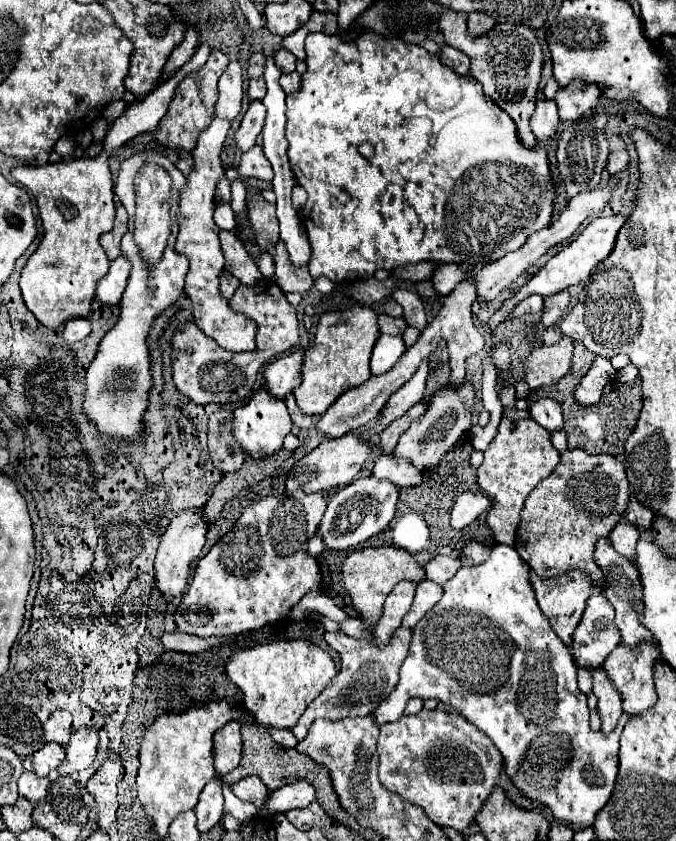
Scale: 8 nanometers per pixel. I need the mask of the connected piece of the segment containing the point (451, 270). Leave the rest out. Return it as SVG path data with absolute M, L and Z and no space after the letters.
M441 264L433 276L431 276L431 282L435 284L437 292L441 296L447 296L463 278L465 278L467 270L465 268L457 268L455 264Z

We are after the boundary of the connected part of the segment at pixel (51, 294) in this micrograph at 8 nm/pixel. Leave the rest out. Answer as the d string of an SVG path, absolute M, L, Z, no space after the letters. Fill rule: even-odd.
M99 154L95 158L81 156L71 160L61 160L45 166L17 166L11 170L11 176L29 188L37 200L41 222L43 222L43 238L39 248L27 260L21 272L21 292L27 308L35 314L35 318L47 328L59 328L71 318L87 316L91 310L91 302L95 296L97 282L109 272L109 260L105 250L99 244L99 236L113 228L115 206L113 206L113 180L107 164L107 154Z

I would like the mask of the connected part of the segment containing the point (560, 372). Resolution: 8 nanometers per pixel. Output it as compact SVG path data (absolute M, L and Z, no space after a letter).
M561 338L553 346L541 346L523 360L523 380L531 390L537 390L545 384L555 384L569 372L571 356L573 342L569 338Z

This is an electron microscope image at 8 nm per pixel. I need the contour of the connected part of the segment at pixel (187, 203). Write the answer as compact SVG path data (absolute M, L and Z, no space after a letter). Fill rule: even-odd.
M215 118L205 132L201 132L197 146L193 150L193 172L187 176L187 184L181 190L181 202L177 212L179 222L179 236L177 236L177 252L185 254L189 258L189 272L185 278L185 292L193 306L193 316L199 328L211 336L221 348L231 352L247 352L255 348L255 324L245 318L243 314L237 314L229 308L229 302L219 294L219 274L223 272L223 250L219 244L219 226L213 222L213 210L215 210L215 188L219 176L223 176L221 166L221 150L223 142L229 132L229 122Z

